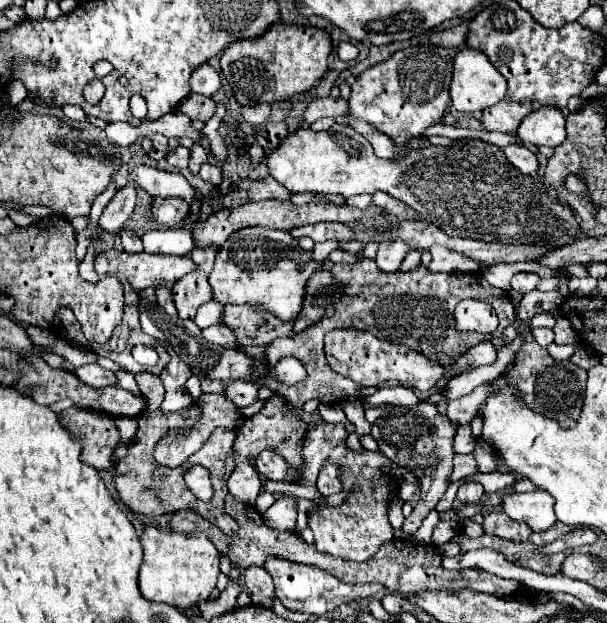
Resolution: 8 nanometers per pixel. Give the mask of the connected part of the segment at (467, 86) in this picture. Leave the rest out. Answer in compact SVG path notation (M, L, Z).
M462 49L454 57L454 75L450 83L450 97L452 97L452 107L460 113L476 113L484 111L498 101L502 101L506 95L506 79L492 67L492 63L482 55L482 51L476 49Z

